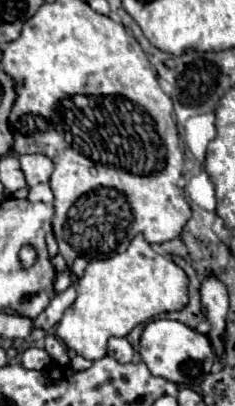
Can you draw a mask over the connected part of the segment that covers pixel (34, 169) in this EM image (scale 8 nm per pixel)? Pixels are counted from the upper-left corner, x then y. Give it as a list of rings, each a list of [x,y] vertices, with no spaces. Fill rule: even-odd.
[[[33,153],[33,155],[21,155],[19,159],[29,187],[37,183],[49,183],[49,177],[53,173],[53,161],[47,155]]]

